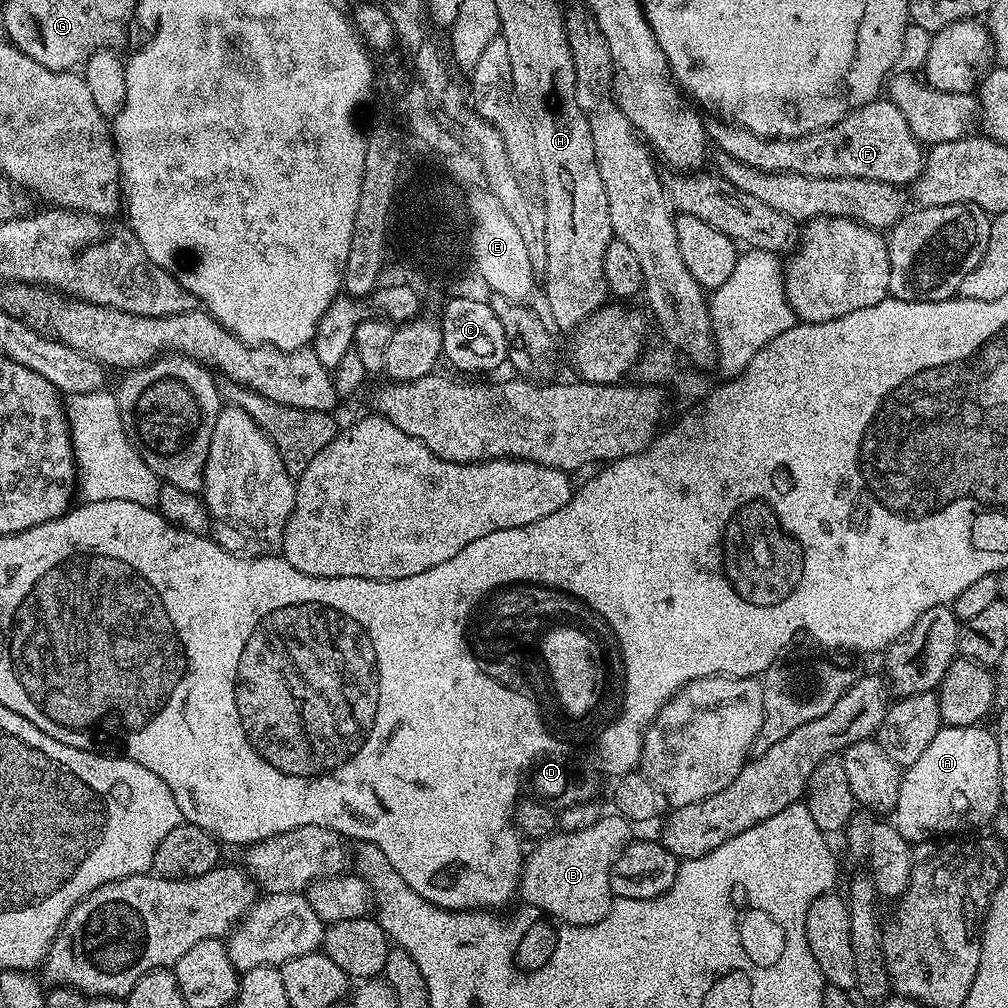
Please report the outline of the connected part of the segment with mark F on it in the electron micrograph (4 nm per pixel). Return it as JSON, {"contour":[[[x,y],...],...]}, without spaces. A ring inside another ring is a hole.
{"contour":[[[877,98],[866,106],[855,108],[849,116],[842,118],[842,122],[838,122],[832,128],[822,128],[818,132],[811,132],[793,140],[767,140],[719,118],[705,119],[704,129],[711,143],[715,147],[717,144],[723,155],[763,172],[793,172],[810,178],[866,178],[897,186],[908,186],[915,182],[920,171],[924,169],[925,145],[921,144],[920,139],[910,130],[910,122],[906,122],[902,110],[898,110],[898,106],[894,106],[894,102],[887,98]]]}

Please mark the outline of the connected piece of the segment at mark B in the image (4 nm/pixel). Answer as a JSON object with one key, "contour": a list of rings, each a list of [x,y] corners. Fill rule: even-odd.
{"contour":[[[601,816],[594,826],[586,826],[586,830],[574,832],[557,831],[545,840],[539,841],[536,848],[527,853],[524,862],[524,872],[520,876],[519,899],[541,908],[553,921],[561,925],[569,924],[597,924],[606,918],[612,909],[614,897],[612,894],[612,867],[618,857],[623,854],[624,848],[633,839],[633,825],[623,816]]]}

